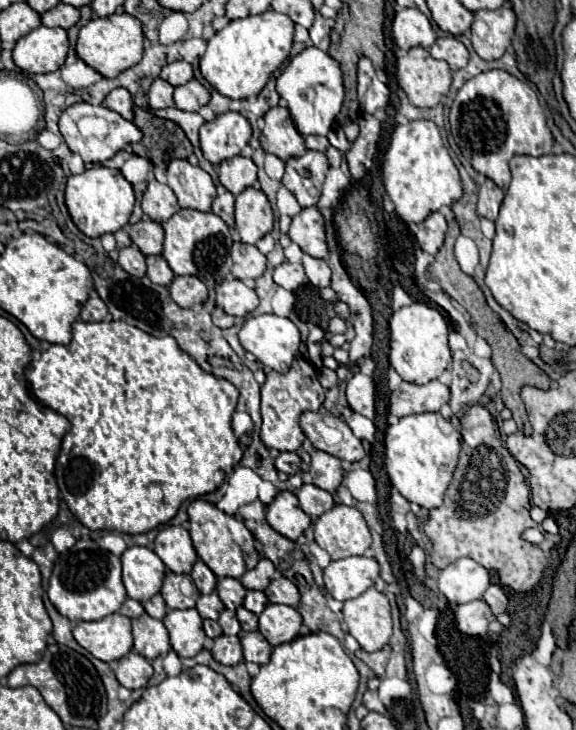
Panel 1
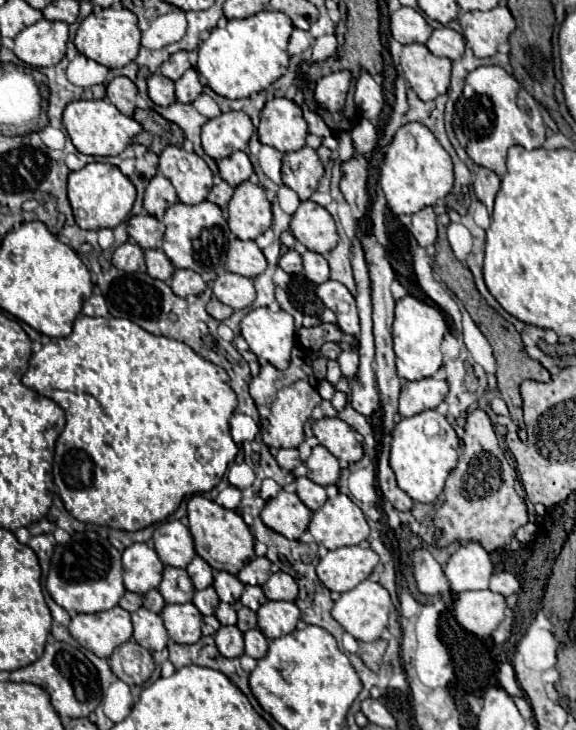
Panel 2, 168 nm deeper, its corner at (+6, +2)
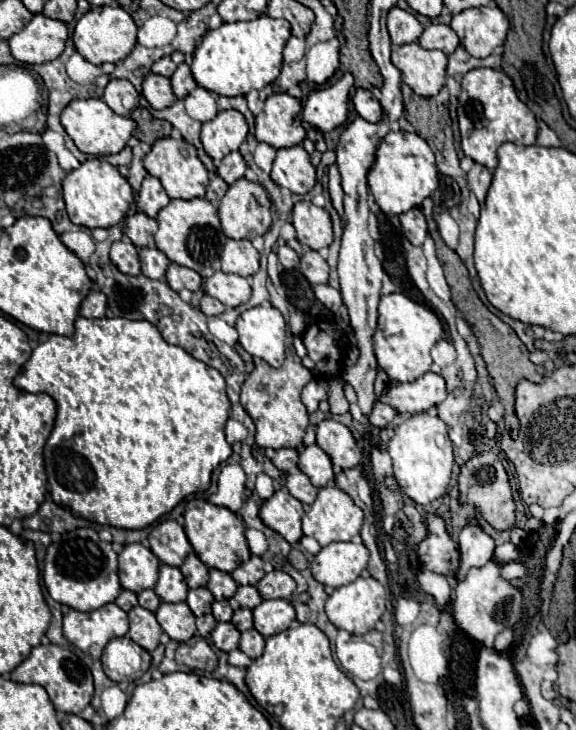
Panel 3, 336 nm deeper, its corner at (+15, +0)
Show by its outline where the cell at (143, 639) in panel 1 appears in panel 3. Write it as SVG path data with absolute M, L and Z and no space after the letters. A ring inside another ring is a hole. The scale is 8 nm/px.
M132 607L128 611L128 619L130 619L128 637L134 643L138 643L140 647L144 647L146 651L154 651L158 647L160 635L162 635L162 627L158 625L154 613L146 611L142 607Z

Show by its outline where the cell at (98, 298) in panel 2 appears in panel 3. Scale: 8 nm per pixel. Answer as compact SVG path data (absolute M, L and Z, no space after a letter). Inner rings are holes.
M90 291L80 305L82 317L102 317L106 313L106 297L100 291Z

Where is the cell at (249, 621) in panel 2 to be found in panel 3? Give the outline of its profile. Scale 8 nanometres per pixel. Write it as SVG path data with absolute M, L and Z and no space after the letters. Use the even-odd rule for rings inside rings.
M236 609L234 611L234 617L232 617L232 625L242 633L242 631L248 631L252 629L252 611L250 609Z

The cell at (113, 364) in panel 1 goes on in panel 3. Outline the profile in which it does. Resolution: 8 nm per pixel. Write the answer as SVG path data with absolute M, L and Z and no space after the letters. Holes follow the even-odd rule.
M102 317L102 319L76 319L76 333L72 337L62 335L50 335L48 341L40 343L30 359L22 365L20 373L14 379L14 385L18 389L24 389L28 393L48 393L58 407L58 419L54 425L54 431L50 433L46 447L44 447L44 459L46 459L46 477L50 483L50 495L56 505L70 509L72 515L84 517L88 521L94 521L98 525L110 525L120 529L144 529L158 521L162 515L168 515L184 497L206 491L210 487L212 471L220 465L220 461L228 459L232 453L232 447L228 445L224 437L224 425L230 415L230 401L226 397L224 389L224 377L214 369L210 369L206 363L194 359L190 353L186 353L178 345L170 345L162 339L158 329L150 325L148 321L128 321L124 317Z

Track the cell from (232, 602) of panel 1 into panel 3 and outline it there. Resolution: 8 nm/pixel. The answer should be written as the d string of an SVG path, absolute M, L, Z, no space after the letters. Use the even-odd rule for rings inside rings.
M210 569L208 591L214 595L216 601L226 601L226 599L234 597L236 589L238 589L238 585L230 577L230 573L224 573L224 571L218 571L218 569Z

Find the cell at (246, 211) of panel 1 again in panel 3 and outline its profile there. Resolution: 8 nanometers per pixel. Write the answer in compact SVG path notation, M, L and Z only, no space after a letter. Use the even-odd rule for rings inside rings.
M244 177L228 187L218 205L218 215L230 239L254 239L272 225L268 193L260 183L250 183Z

